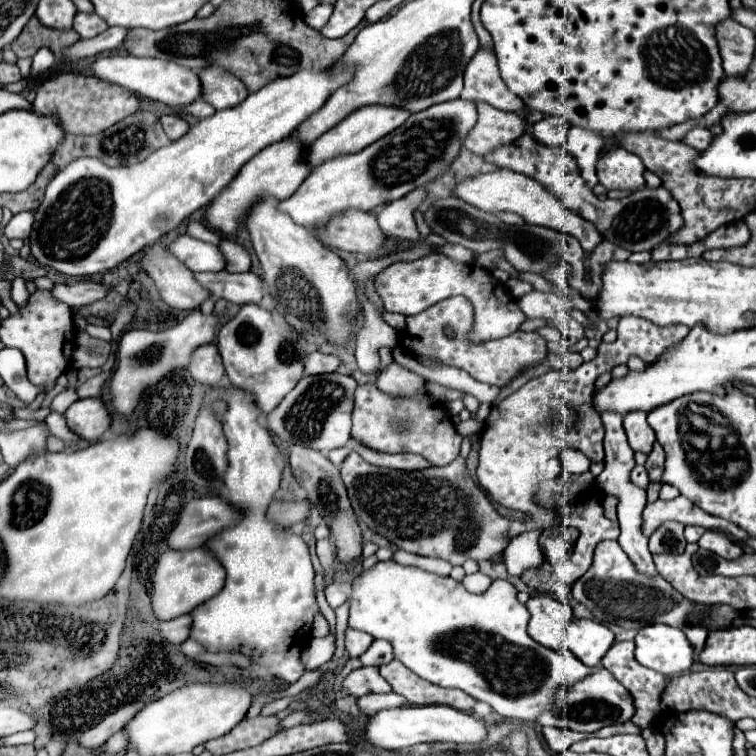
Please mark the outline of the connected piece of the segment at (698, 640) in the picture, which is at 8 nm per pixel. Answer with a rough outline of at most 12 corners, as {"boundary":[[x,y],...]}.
{"boundary":[[702,627],[684,629],[694,657],[704,647],[708,631]]}

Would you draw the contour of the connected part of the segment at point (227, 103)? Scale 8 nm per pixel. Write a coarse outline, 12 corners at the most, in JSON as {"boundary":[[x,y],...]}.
{"boundary":[[218,65],[202,69],[202,99],[216,109],[240,105],[246,85]]}

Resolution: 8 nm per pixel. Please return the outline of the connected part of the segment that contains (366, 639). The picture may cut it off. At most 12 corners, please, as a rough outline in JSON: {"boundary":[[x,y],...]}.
{"boundary":[[346,629],[346,651],[360,657],[374,639],[362,631]]}

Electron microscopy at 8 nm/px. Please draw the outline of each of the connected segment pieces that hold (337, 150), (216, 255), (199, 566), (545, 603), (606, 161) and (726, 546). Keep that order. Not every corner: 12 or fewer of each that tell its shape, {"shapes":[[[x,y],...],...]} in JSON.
{"shapes":[[[366,105],[308,147],[312,167],[358,153],[410,113]],[[190,235],[170,243],[190,271],[224,271],[218,245]],[[204,545],[168,549],[152,577],[160,621],[190,613],[224,587]],[[550,595],[526,603],[528,635],[562,649],[572,607]],[[620,147],[600,151],[606,189],[644,187],[644,165]],[[706,531],[698,545],[724,557],[736,559],[742,547],[730,543],[724,535]]]}

